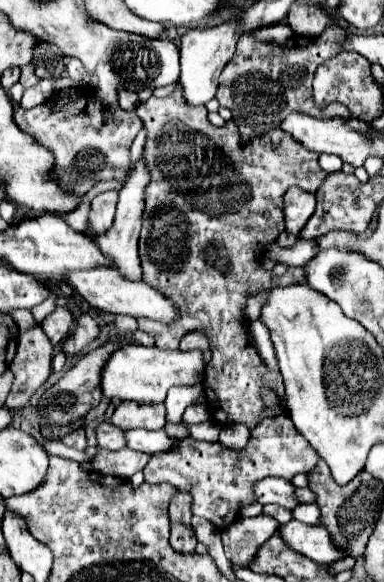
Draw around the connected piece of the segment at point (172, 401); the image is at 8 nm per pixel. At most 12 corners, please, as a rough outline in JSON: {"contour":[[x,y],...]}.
{"contour":[[201,386],[171,388],[165,398],[167,424],[181,424],[183,412],[203,394]]}

